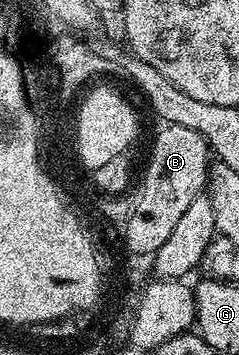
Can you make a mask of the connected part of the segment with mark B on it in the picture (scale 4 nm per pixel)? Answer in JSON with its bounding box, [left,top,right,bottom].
[125,126,212,256]

